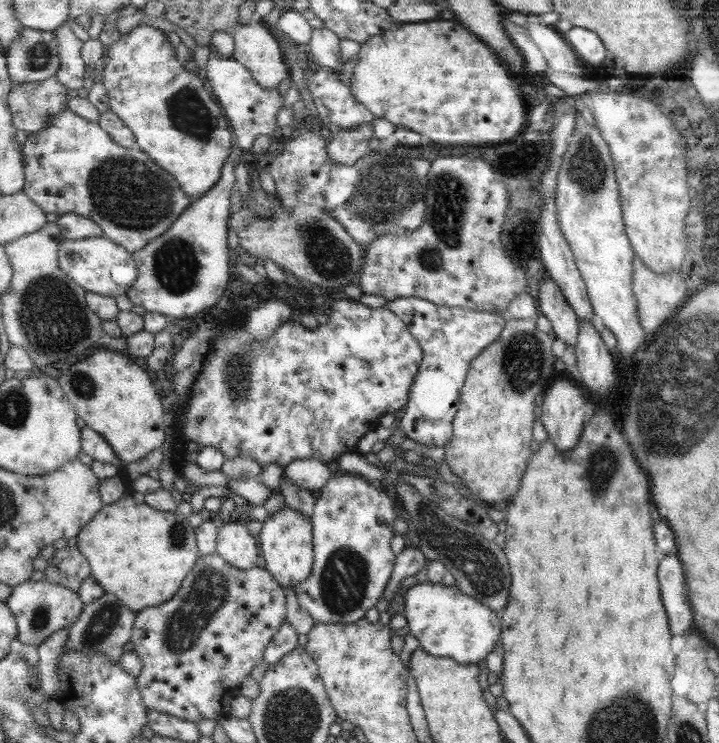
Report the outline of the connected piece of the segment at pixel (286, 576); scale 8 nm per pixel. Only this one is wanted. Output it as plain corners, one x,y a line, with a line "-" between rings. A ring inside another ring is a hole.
289,506
280,508
277,512
270,513
270,516
262,523
259,533
261,537
262,556
266,561
265,567
276,578
282,587
293,589
306,578
312,576
314,563
316,562
316,552
314,550
314,524
312,519
306,514
293,510

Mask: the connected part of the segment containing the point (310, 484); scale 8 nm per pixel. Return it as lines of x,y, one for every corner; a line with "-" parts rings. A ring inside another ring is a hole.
317,458
299,459
283,468
283,475
309,491
319,491
335,476
330,466

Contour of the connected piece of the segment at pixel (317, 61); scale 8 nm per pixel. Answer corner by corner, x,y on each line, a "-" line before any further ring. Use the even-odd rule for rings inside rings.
326,27
314,29
310,46
309,60
315,66
329,67
337,71
343,66
341,61
341,37

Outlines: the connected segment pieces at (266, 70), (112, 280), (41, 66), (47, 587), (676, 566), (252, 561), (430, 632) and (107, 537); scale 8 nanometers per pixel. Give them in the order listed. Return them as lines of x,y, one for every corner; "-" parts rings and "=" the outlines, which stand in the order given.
266,24
239,25
233,34
236,49
232,58
247,66
263,88
285,87
290,67
280,40
=
103,237
80,238
79,240
65,239
58,254
60,267
79,286
88,292
95,292
105,296
119,296
126,294
135,284
139,274
139,267
135,259
121,243
=
25,27
10,44
6,57
11,80
16,83
55,77
61,66
58,38
53,31
=
44,579
27,581
12,587
12,593
6,602
13,614
16,614
20,630
17,642
25,644
43,644
57,630
72,626
84,612
84,606
86,605
78,591
=
673,555
660,556
656,577
670,634
679,634
693,626
693,615
685,592
681,564
=
227,522
218,532
219,553
233,566
249,570
257,566
259,560
259,546
253,534
249,534
247,525
=
426,580
405,590
404,600
404,614
410,633
418,638
422,649
429,654
454,658
458,663
482,664
500,642
499,613
456,586
=
122,497
111,505
105,505
97,516
88,522
77,536
79,550
87,557
92,577
111,594
116,594
125,606
140,611
159,606
178,594
180,586
200,559
196,529
189,519
178,512
157,510
146,503
137,504
132,497

